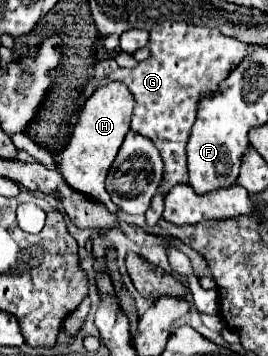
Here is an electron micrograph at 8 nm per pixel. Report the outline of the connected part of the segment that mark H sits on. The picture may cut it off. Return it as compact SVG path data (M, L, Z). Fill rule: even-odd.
M110 81L108 85L98 87L86 101L86 105L78 117L78 123L72 131L70 141L64 145L60 155L56 155L56 161L60 167L58 171L62 173L62 177L66 181L70 181L70 185L74 189L78 189L80 193L86 193L86 195L96 197L98 201L106 203L106 207L111 213L118 212L119 208L106 193L104 179L108 175L108 169L110 169L126 133L130 131L132 109L134 109L134 97L122 81Z

